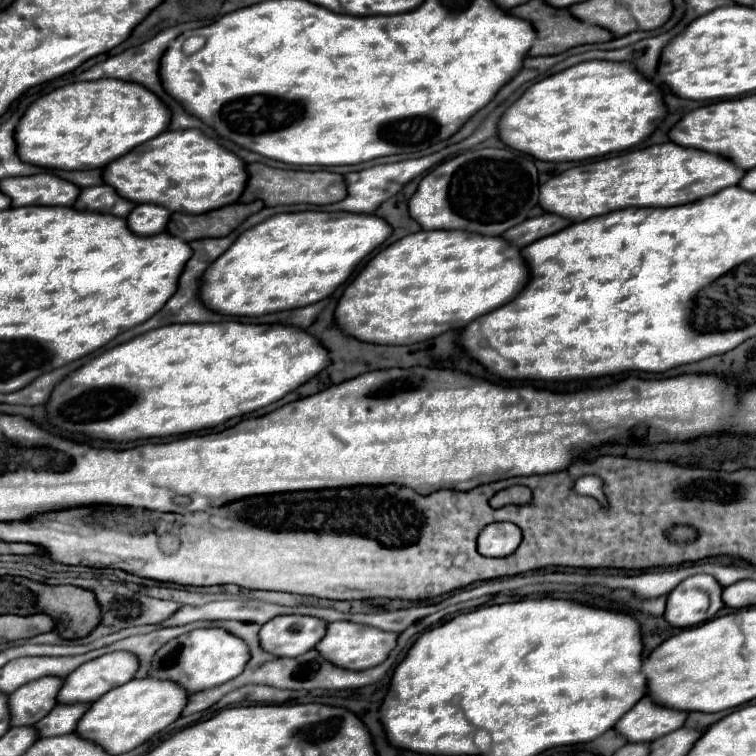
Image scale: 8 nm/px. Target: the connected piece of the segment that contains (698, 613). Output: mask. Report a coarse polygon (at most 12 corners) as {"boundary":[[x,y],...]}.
{"boundary":[[695,574],[669,594],[665,620],[707,622],[725,606],[711,574]]}

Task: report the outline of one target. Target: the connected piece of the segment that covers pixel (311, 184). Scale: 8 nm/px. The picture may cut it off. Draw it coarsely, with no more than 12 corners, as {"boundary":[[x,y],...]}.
{"boundary":[[247,164],[245,200],[333,204],[341,174]]}

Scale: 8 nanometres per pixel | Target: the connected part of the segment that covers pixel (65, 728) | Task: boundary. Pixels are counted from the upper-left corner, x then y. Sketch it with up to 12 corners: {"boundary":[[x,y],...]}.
{"boundary":[[57,704],[35,724],[41,738],[75,732],[91,704]]}

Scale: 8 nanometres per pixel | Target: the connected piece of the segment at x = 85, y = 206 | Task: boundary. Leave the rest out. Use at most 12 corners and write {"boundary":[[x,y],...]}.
{"boundary":[[109,184],[83,188],[77,210],[125,218],[135,204]]}

